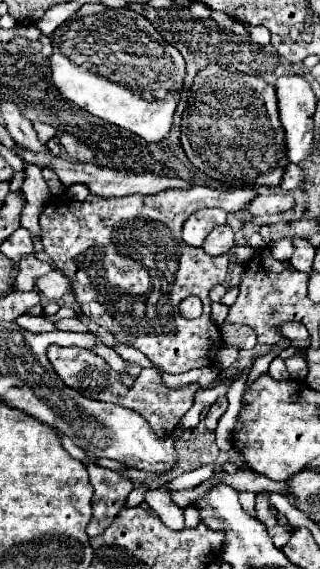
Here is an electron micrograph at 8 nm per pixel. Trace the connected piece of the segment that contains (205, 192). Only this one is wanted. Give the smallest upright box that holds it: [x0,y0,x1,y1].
[39,185,255,373]

